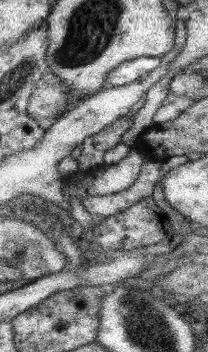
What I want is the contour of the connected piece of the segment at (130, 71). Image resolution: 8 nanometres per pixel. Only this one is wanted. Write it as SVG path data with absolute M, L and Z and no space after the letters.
M138 57L120 63L107 74L107 79L102 83L100 90L133 83L136 79L142 78L146 73L149 73L154 67L160 66L160 61L160 58Z

